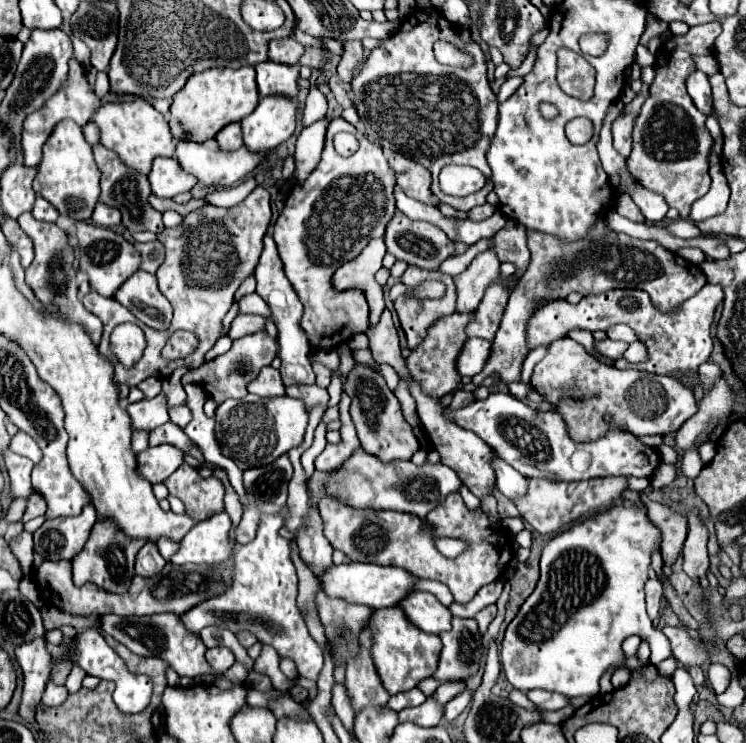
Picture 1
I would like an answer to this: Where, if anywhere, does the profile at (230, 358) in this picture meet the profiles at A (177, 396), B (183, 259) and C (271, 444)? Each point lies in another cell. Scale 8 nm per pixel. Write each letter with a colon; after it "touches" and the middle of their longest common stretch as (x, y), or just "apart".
A: touches (181, 378)
B: touches (197, 368)
C: touches (232, 398)

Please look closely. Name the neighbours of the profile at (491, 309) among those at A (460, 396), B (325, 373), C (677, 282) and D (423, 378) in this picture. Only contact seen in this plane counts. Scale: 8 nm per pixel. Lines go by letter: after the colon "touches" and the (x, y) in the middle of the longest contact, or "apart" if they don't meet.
A: apart
B: apart
C: touches (502, 314)
D: touches (467, 324)

